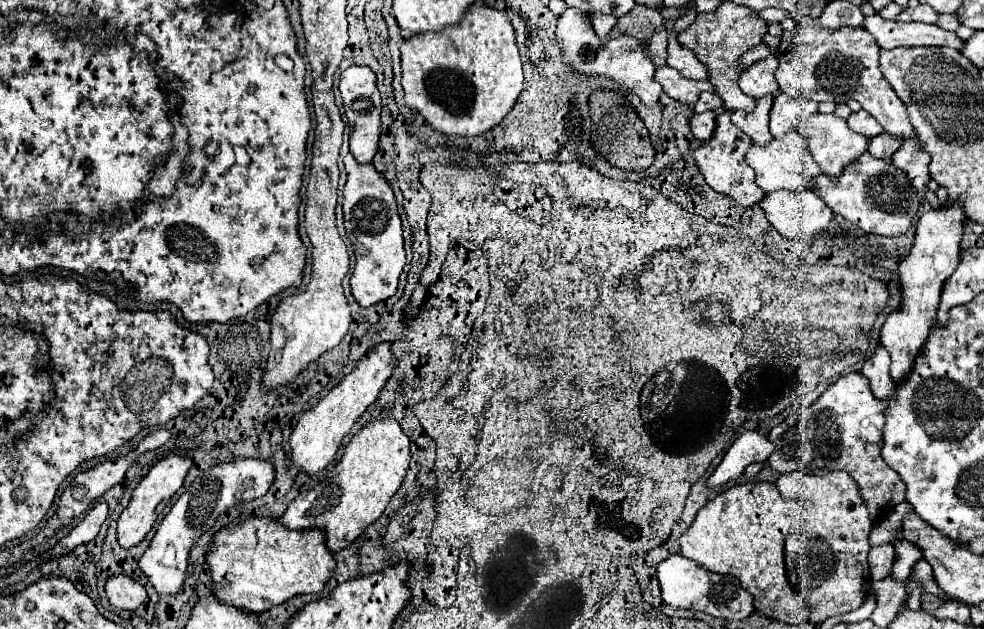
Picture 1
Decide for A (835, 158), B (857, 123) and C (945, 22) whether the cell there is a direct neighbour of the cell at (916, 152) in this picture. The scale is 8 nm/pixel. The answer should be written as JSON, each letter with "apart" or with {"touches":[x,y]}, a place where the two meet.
{"A":"apart","B":"apart","C":"apart"}

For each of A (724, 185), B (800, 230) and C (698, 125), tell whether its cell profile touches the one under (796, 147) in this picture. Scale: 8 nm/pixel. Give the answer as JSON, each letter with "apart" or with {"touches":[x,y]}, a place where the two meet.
{"A":{"touches":[753,170]},"B":{"touches":[790,190]},"C":"apart"}

